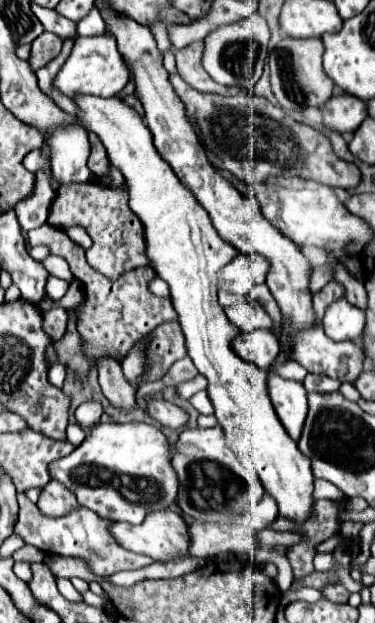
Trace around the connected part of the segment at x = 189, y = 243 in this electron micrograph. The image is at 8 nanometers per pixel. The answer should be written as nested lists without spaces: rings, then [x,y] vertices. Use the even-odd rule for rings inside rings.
[[[78,98],[76,104],[80,110],[76,118],[86,118],[86,130],[98,134],[110,162],[128,182],[130,208],[144,224],[146,254],[152,260],[154,272],[170,286],[170,298],[186,336],[188,356],[208,380],[208,396],[216,408],[214,416],[218,424],[228,436],[228,442],[238,442],[242,452],[250,452],[266,492],[278,502],[280,514],[294,522],[304,522],[314,504],[310,460],[298,452],[296,442],[278,420],[266,394],[266,372],[234,354],[230,340],[238,332],[226,322],[226,314],[218,306],[218,270],[238,250],[230,250],[218,236],[208,212],[154,150],[148,126],[130,106],[118,98]]]

